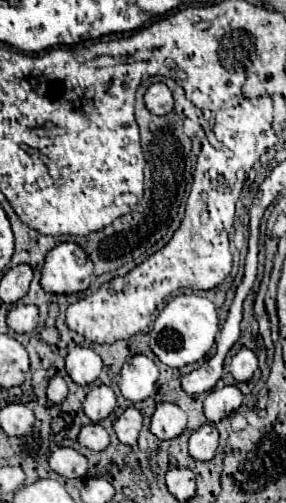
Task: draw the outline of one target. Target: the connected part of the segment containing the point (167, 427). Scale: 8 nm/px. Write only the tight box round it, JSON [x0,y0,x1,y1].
[151,403,187,439]

